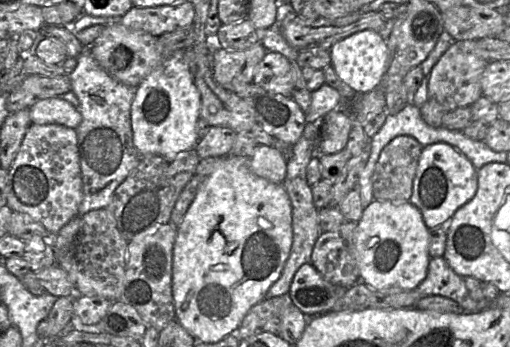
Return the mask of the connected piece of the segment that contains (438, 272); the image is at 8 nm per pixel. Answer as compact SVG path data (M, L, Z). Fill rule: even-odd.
M431 257L426 278L415 289L422 296L439 295L457 302L466 312L488 308L493 299L484 297L476 301L469 295L464 278L459 276L441 257Z

